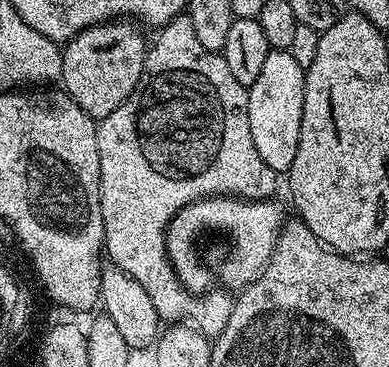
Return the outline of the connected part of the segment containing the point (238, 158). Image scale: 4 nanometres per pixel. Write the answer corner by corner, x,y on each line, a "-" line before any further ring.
189,17
173,19
165,27
161,28
157,35
158,40
155,43
153,40
152,46
147,50
142,76
136,85
136,89
128,97
128,101
124,101
124,105
120,105
120,109
108,113
108,117
104,117
98,123
100,205
102,206
102,224
106,234
104,251
113,266
121,269
128,277
140,281
140,285
144,285
144,290
148,292
148,297
152,297
152,305
156,305
156,313
159,320
165,321
170,325
182,324
196,327
203,335
213,337
222,332
224,325
228,325
228,317
232,317
235,296
233,294
229,295
226,291
214,291
211,295
194,295
198,293
195,293
191,288
183,287
182,282
174,274
174,269
170,265
170,256
166,254
166,231
179,209
196,202
197,199
208,199
215,195
228,195
247,201
256,199
269,200
273,196
270,194
278,187
279,176
271,167
264,165
260,153
256,153
256,145
252,145
252,129
248,129
248,97
246,96
248,89
244,85
240,85
240,81
236,81
236,77
232,77
231,71
228,70
228,61
224,56
217,51
206,51
204,49
199,38
196,37
196,32

